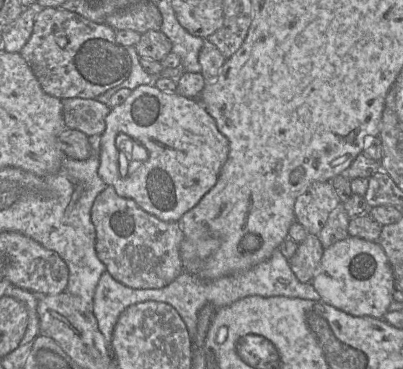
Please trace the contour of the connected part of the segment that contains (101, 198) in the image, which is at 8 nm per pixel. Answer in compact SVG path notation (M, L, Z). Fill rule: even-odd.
M110 186L96 197L91 208L91 221L96 231L96 254L106 271L123 285L133 289L159 289L169 285L184 271L180 253L184 233L178 221L163 221L149 214L133 200L120 197Z

